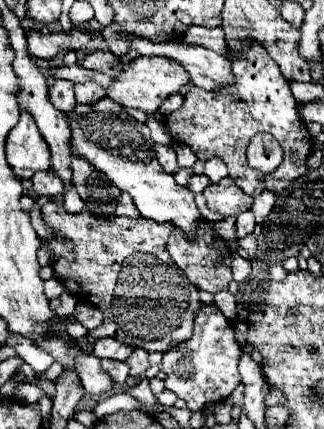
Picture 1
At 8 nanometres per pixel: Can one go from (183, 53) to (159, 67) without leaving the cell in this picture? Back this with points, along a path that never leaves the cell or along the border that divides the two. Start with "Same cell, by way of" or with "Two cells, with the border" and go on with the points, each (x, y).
Two cells, with the border (140, 55), (162, 56), (179, 62), (189, 73), (191, 83)

